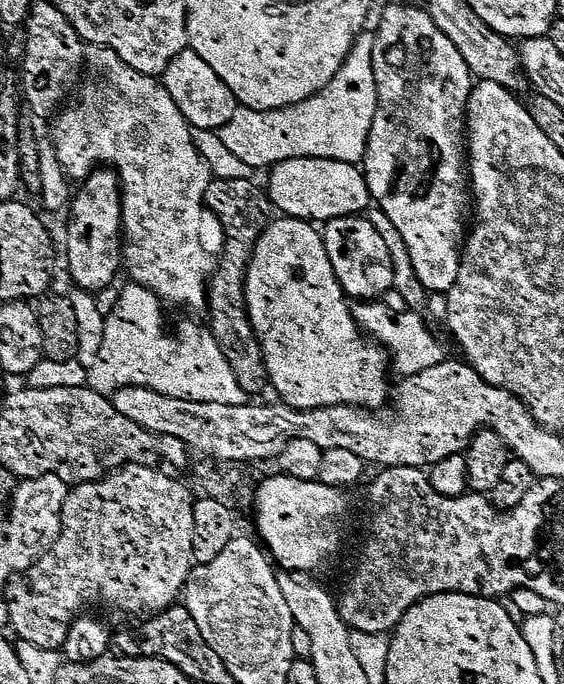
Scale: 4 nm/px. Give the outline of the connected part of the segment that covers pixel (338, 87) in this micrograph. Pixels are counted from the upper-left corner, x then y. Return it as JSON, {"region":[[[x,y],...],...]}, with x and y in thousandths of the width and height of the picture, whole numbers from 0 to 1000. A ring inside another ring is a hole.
{"region":[[[635,61],[621,73],[613,91],[603,98],[590,117],[543,149],[528,149],[521,155],[495,158],[484,164],[459,164],[449,158],[420,156],[413,173],[394,184],[387,194],[401,218],[452,249],[480,247],[493,237],[507,237],[507,231],[578,231],[637,241],[649,225],[656,184],[663,178],[668,149],[670,132],[663,120],[663,73],[658,63]]]}

